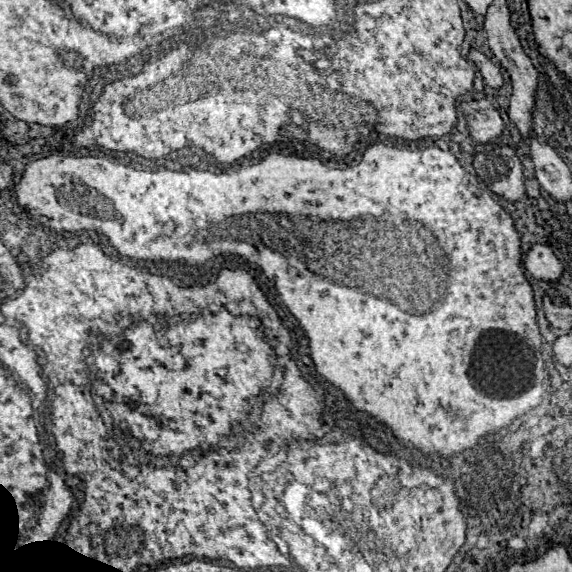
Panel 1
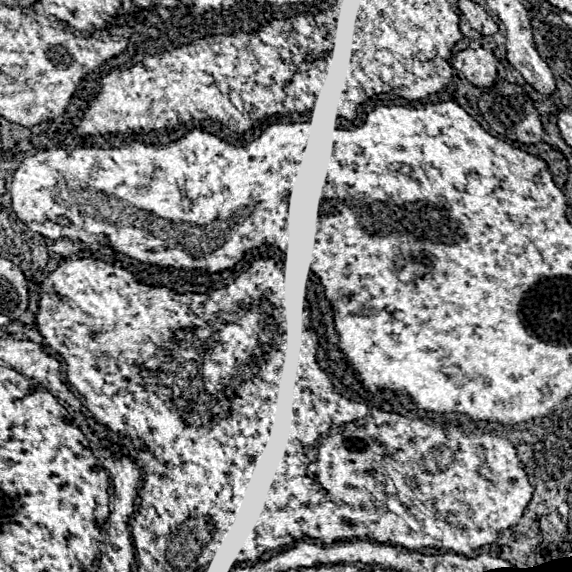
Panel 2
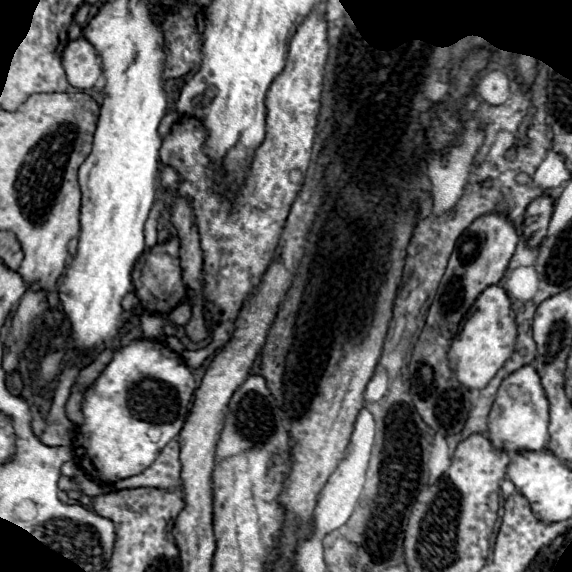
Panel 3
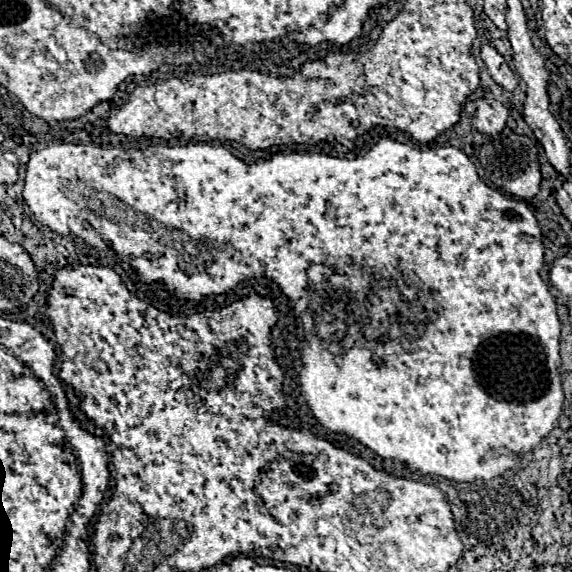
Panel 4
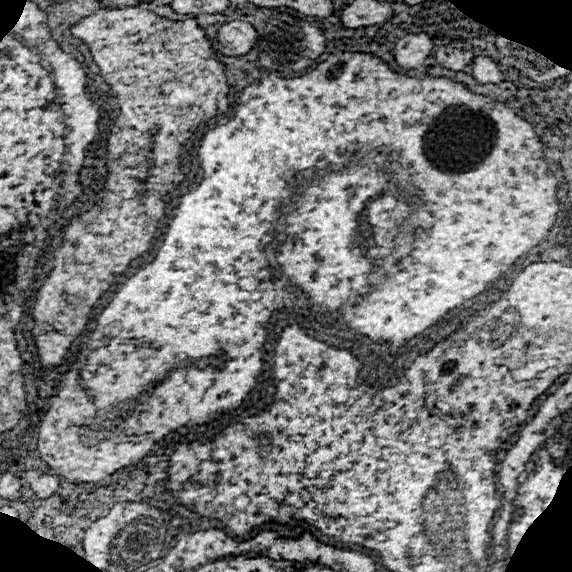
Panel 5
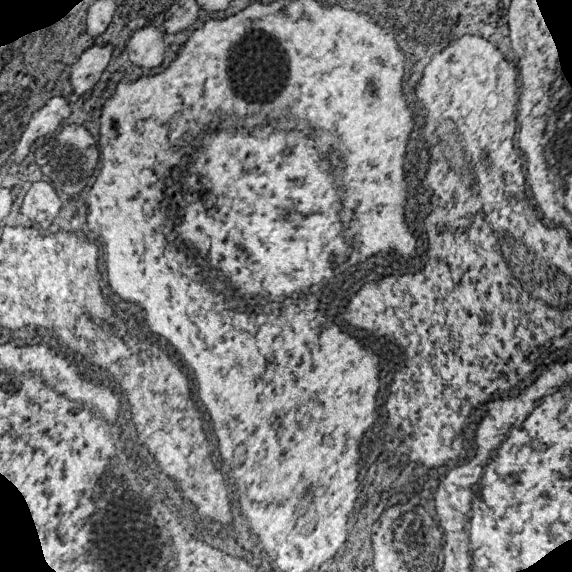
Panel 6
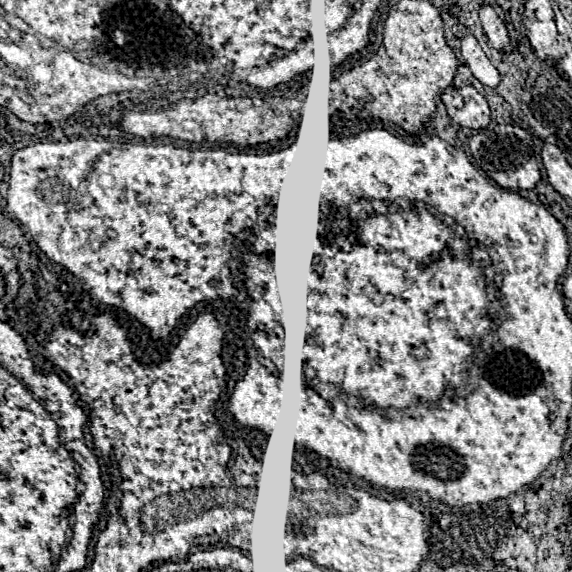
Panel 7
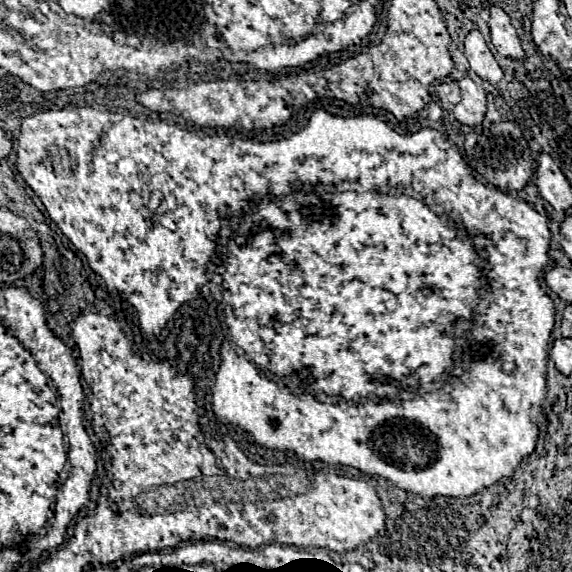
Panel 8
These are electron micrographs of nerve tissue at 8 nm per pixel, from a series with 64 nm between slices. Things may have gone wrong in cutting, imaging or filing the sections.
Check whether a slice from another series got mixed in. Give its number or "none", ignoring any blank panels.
3

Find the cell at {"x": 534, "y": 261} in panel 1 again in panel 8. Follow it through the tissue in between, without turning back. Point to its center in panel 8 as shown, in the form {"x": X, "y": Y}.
{"x": 568, "y": 285}

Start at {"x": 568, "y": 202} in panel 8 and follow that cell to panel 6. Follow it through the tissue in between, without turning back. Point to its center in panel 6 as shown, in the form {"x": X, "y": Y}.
{"x": 45, "y": 120}

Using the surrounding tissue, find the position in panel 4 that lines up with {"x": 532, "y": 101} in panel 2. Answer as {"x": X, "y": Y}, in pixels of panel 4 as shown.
{"x": 537, "y": 160}

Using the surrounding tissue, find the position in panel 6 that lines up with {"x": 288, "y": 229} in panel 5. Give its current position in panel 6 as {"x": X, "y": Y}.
{"x": 232, "y": 260}

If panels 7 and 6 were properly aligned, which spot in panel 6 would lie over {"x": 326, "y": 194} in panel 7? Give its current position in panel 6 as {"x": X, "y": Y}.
{"x": 194, "y": 312}

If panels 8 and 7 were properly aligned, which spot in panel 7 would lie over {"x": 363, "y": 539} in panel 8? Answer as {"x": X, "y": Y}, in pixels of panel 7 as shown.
{"x": 396, "y": 563}

